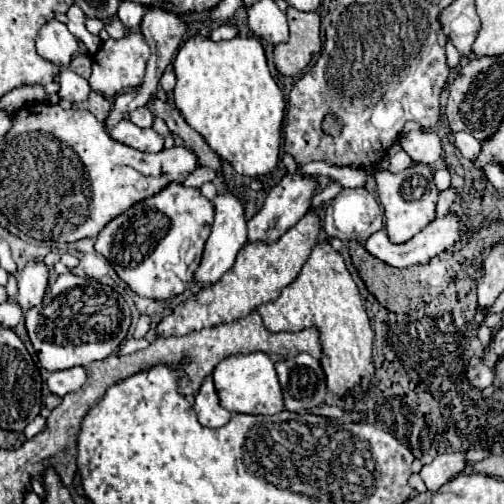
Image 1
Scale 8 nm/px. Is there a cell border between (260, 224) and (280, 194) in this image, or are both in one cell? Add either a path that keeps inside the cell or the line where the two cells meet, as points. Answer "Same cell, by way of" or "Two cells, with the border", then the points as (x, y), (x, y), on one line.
Same cell, by way of (272, 206)

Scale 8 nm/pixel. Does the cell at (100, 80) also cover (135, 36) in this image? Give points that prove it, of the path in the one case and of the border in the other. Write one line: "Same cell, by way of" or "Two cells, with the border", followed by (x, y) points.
Same cell, by way of (116, 68)

